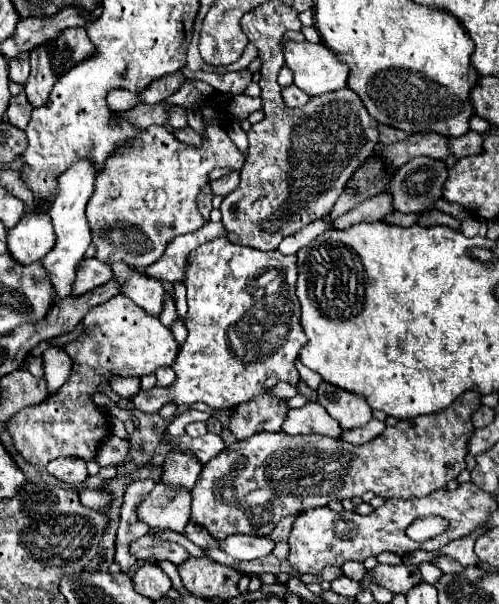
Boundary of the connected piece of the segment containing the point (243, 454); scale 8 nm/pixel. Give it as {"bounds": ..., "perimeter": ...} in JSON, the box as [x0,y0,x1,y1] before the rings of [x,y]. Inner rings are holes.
{"bounds":[191,392,481,538],"perimeter":[[[465,392],[463,396],[459,396],[451,406],[439,410],[439,412],[433,412],[433,414],[425,414],[425,416],[415,416],[415,418],[409,418],[409,420],[399,420],[395,426],[391,428],[385,428],[383,434],[379,434],[375,440],[371,440],[369,444],[363,444],[363,446],[353,446],[353,444],[345,444],[343,440],[335,440],[335,438],[327,438],[327,436],[285,436],[285,432],[259,432],[259,434],[253,434],[251,438],[245,438],[245,440],[239,440],[235,442],[233,446],[227,446],[225,452],[217,454],[213,460],[209,460],[207,464],[203,464],[203,470],[201,470],[201,476],[197,478],[197,484],[195,488],[191,490],[191,522],[203,526],[213,538],[227,538],[231,534],[253,534],[253,536],[269,536],[273,532],[273,528],[277,526],[277,522],[283,518],[283,516],[289,516],[289,514],[301,514],[309,508],[319,508],[319,506],[327,506],[327,502],[331,500],[343,500],[343,498],[353,498],[353,496],[361,496],[365,494],[367,490],[375,492],[377,496],[383,496],[383,498],[421,498],[421,496],[427,496],[439,488],[445,488],[447,482],[455,480],[463,470],[465,470],[465,456],[467,456],[467,450],[465,450],[465,442],[469,440],[469,436],[473,434],[473,424],[471,424],[471,412],[477,410],[481,406],[481,394],[477,392]]]}

